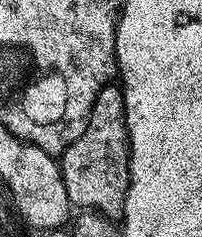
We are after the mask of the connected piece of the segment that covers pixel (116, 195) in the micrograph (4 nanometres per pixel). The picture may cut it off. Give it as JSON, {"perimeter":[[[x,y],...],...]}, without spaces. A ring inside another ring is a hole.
{"perimeter":[[[118,84],[98,87],[84,132],[60,156],[62,178],[71,207],[95,210],[106,218],[121,219],[130,183],[130,141],[126,131],[124,96]]]}

